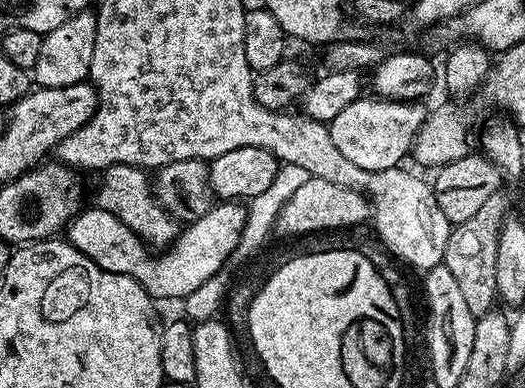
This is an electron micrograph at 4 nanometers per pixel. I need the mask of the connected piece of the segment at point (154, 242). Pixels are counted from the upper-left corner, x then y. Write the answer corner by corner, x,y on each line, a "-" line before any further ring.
114,165
99,172
100,188
96,191
95,206
114,213
145,245
152,249
167,249
172,246
182,227
156,200
153,180
142,167

